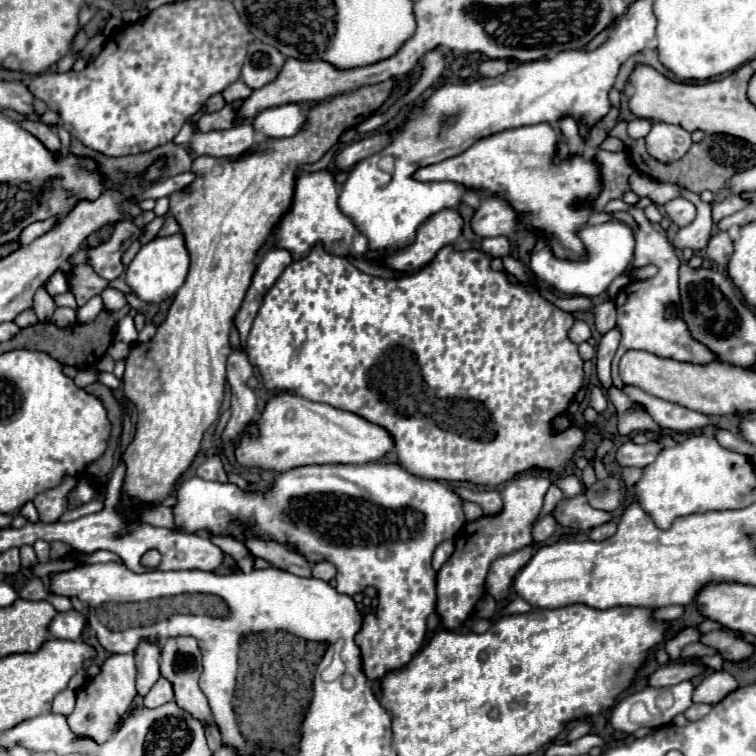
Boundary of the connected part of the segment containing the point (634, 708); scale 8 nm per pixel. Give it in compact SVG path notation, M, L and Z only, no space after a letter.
M678 683L674 687L646 687L630 697L624 697L622 701L616 703L616 707L612 709L612 727L616 731L626 731L626 733L634 733L640 727L662 727L672 723L672 719L678 713L684 713L690 705L692 705L692 693L694 693L694 685L692 683Z

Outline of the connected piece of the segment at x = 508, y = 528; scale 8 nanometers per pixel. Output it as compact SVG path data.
M518 475L512 481L508 481L502 491L502 501L504 501L502 513L480 517L478 521L472 521L460 529L460 533L456 535L456 551L438 571L438 579L436 579L436 593L438 593L436 613L440 615L446 629L460 627L466 621L466 617L472 615L476 601L484 593L482 589L490 563L500 555L514 553L532 543L530 531L542 509L544 495L550 485L554 485L554 479L550 477Z

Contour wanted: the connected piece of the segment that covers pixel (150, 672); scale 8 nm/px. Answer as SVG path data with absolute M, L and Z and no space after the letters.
M142 639L134 651L136 657L136 689L140 695L146 695L146 691L158 681L160 677L160 643L150 643Z

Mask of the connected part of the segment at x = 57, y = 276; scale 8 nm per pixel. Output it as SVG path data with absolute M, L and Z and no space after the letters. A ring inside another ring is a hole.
M56 271L56 273L46 281L46 289L48 289L48 293L50 293L52 297L58 295L58 293L66 293L66 291L68 291L68 279L66 279L66 275L60 273L60 271Z

